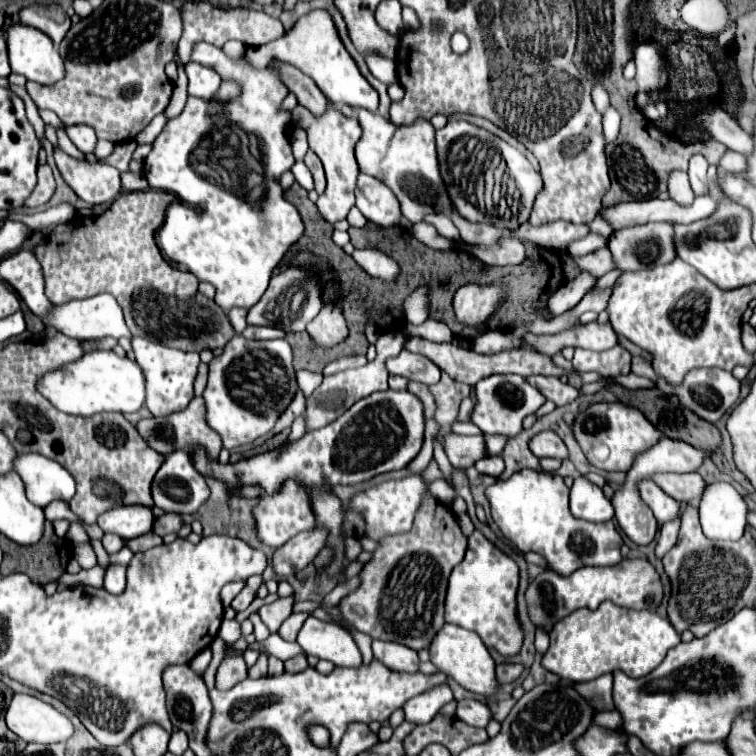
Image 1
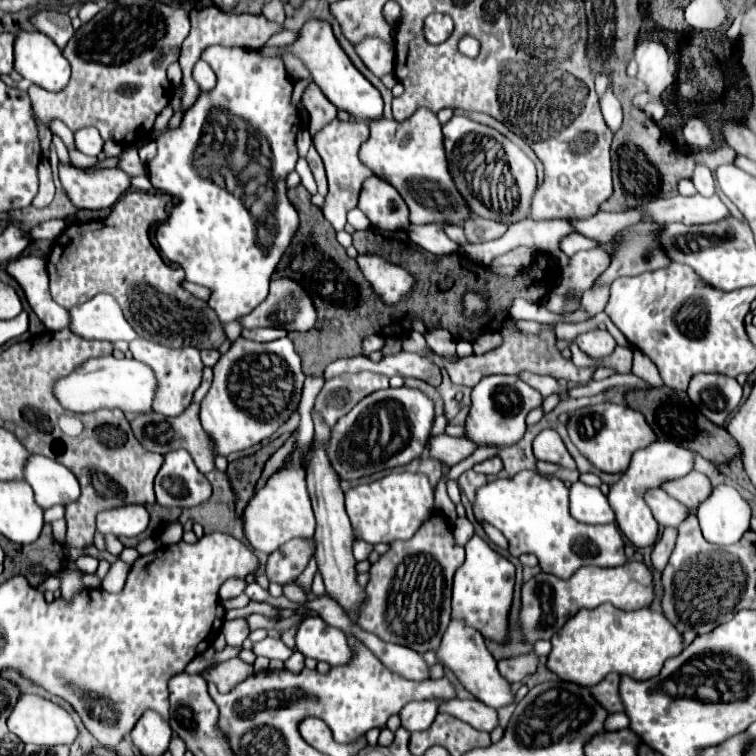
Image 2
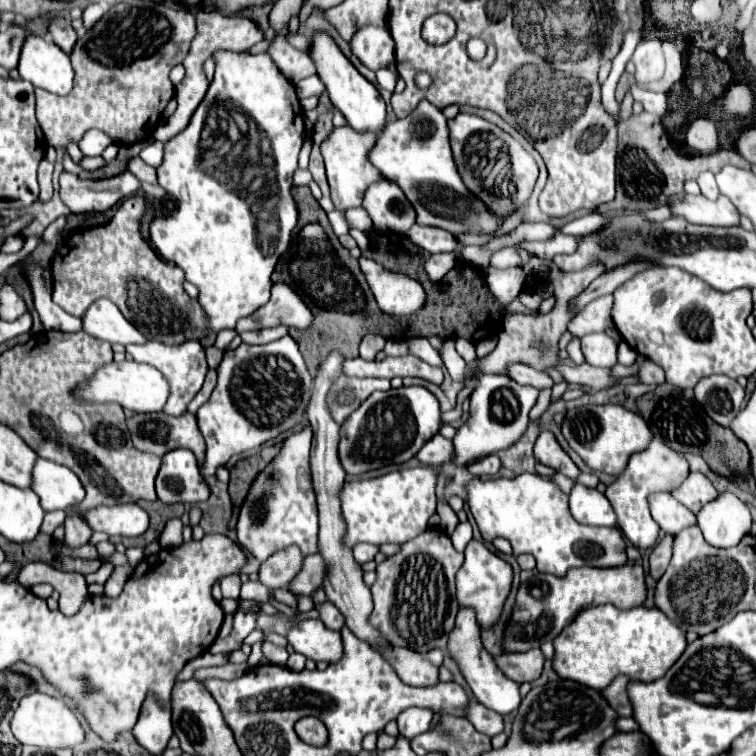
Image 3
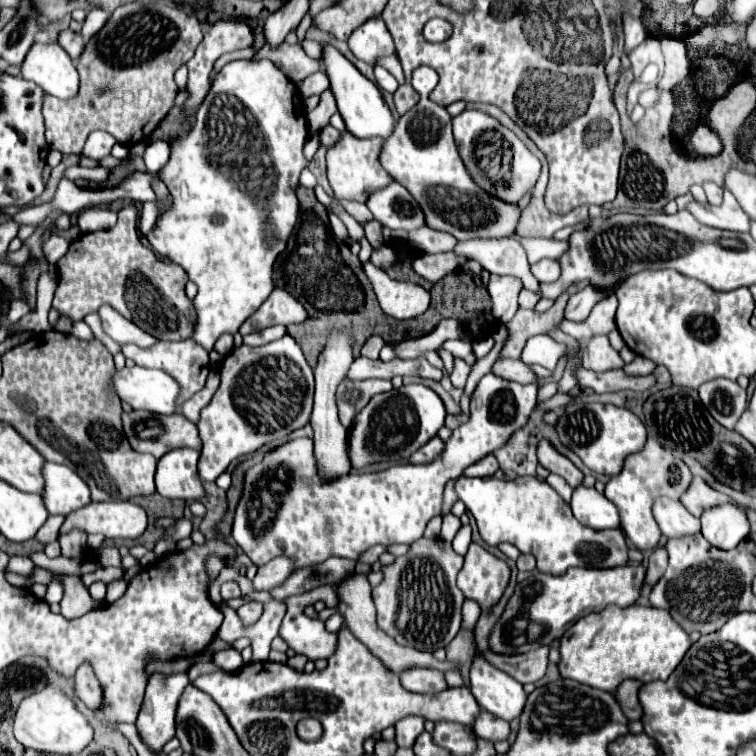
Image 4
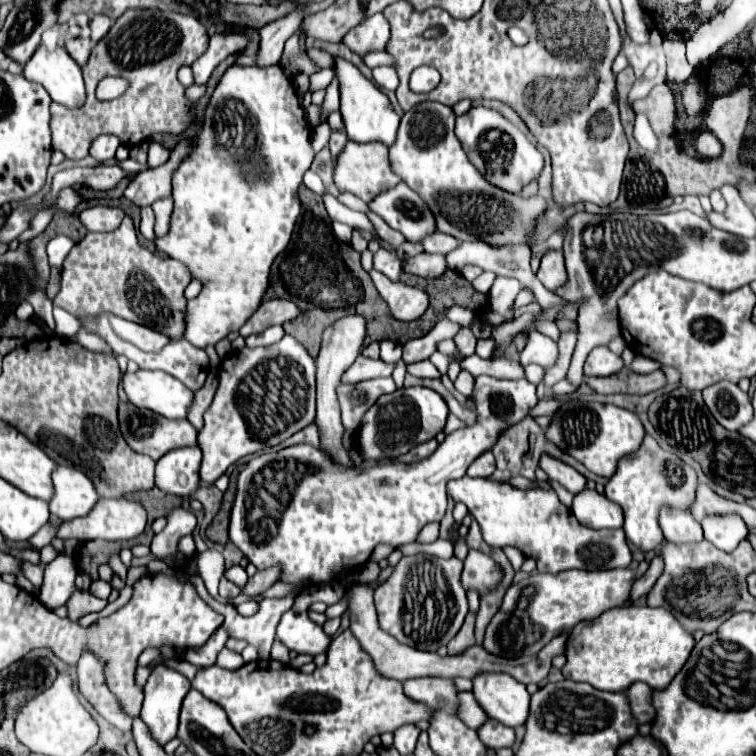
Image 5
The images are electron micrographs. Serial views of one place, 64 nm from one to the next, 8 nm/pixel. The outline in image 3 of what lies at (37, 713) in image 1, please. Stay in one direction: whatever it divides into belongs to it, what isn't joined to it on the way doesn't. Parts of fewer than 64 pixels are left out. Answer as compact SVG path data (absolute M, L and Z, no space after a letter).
M38 692L28 694L20 700L20 706L16 708L10 726L12 726L12 734L22 744L32 744L42 748L72 748L84 740L84 730L76 720L74 712L62 700Z

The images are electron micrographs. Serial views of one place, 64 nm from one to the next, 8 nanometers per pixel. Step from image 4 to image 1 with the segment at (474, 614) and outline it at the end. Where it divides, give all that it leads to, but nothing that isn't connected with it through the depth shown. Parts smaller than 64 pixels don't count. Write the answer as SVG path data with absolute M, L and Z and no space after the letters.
M444 624L444 628L440 628L440 632L436 634L436 640L432 640L432 648L428 648L430 652L430 662L444 672L446 676L454 678L462 688L476 692L480 696L490 696L496 692L496 674L494 674L494 660L488 652L488 648L482 644L480 636L476 636L476 632L460 628L456 624Z

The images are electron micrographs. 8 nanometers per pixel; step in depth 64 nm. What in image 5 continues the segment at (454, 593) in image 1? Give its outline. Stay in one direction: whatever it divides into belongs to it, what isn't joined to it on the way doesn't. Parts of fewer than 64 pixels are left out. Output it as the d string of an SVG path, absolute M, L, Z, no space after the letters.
M476 550L468 552L460 576L464 590L476 590L480 596L486 596L488 592L494 592L498 588L502 578L504 570L490 556L484 556L484 552Z

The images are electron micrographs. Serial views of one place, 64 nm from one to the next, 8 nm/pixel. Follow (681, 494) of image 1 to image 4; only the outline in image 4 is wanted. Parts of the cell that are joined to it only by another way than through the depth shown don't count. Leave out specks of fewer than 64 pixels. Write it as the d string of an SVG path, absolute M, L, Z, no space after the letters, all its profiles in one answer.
M694 476L692 484L688 486L688 492L684 492L680 502L688 508L690 514L700 516L704 512L704 508L712 508L712 506L728 502L728 496L710 488L700 476Z

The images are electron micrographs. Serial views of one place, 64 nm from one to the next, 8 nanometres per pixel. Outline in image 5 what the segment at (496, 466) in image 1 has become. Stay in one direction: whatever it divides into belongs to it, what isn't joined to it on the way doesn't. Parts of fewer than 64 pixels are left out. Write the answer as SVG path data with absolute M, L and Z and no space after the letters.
M484 452L480 458L476 458L470 468L466 470L466 474L470 478L490 478L496 470L496 462L494 462L494 456L492 452Z

